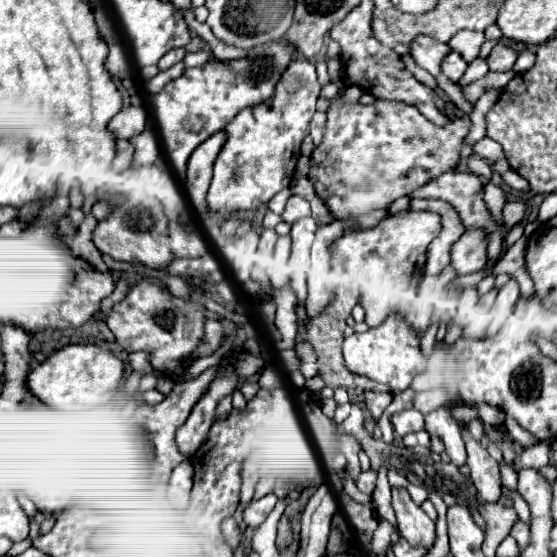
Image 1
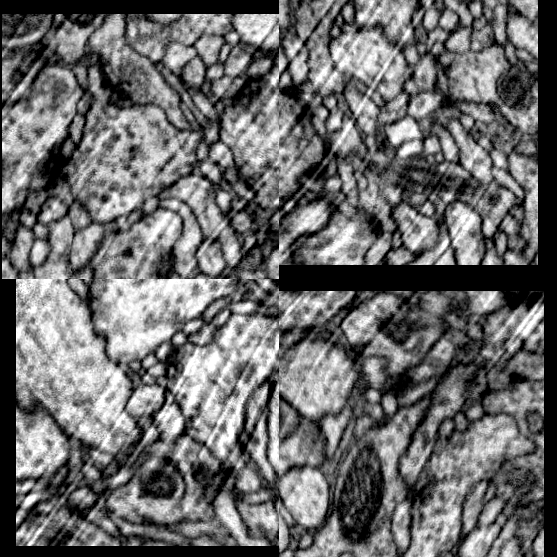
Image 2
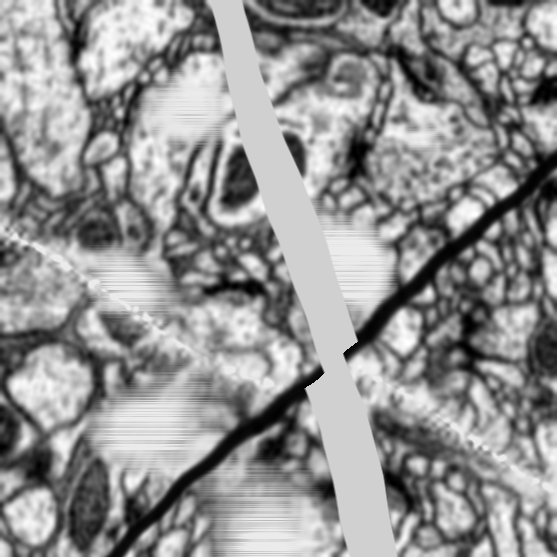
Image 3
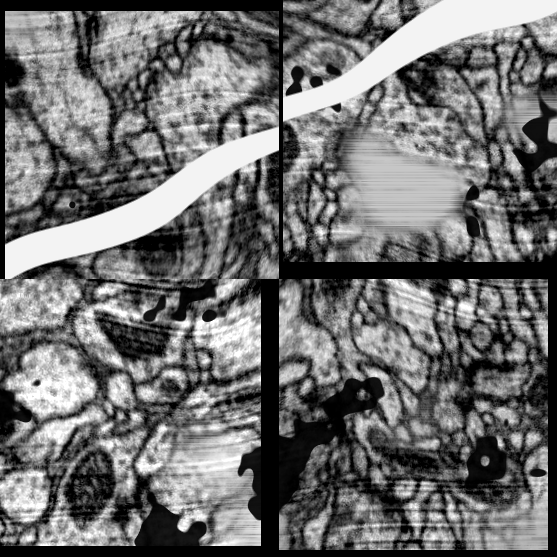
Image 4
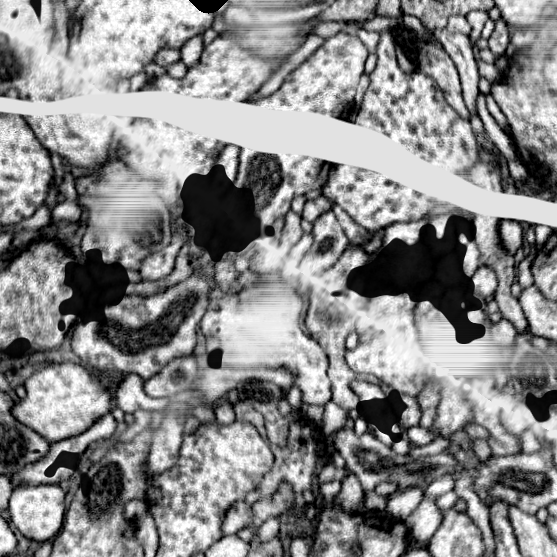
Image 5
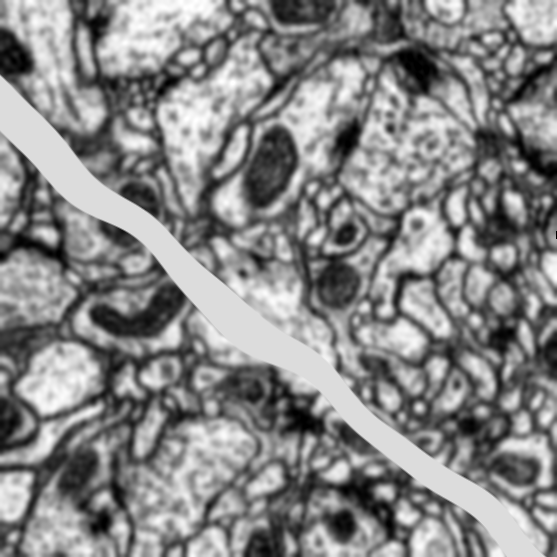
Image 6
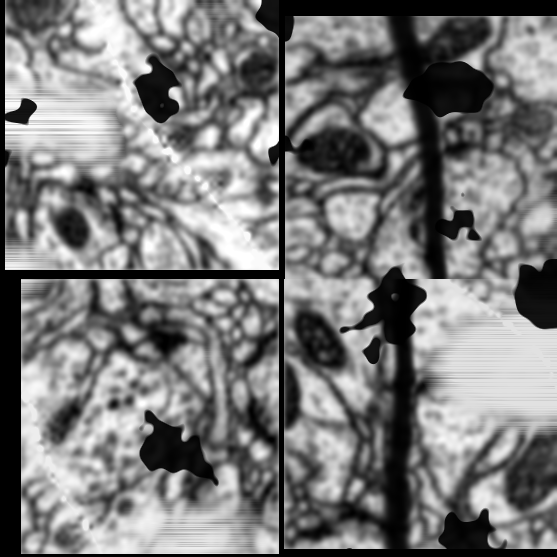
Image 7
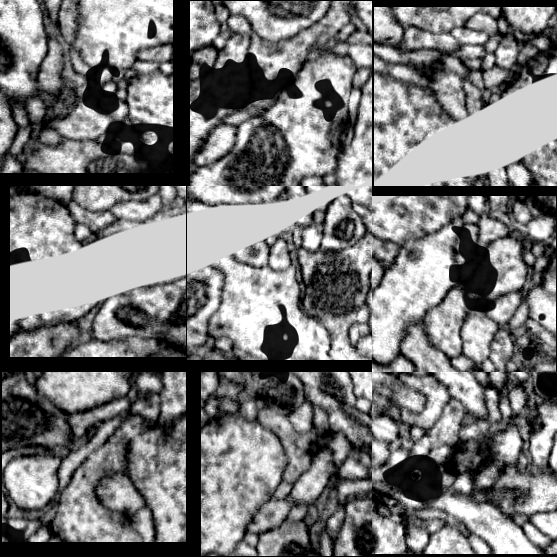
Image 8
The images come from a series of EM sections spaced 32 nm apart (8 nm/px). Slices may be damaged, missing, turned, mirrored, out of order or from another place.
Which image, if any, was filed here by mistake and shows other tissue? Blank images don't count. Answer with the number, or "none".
none

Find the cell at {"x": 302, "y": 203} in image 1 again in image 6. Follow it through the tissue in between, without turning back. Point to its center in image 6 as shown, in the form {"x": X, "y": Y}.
{"x": 325, "y": 199}

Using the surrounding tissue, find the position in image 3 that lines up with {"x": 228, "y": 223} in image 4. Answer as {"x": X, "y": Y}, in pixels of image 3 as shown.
{"x": 167, "y": 222}

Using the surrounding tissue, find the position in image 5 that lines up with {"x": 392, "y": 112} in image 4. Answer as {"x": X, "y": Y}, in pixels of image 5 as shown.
{"x": 384, "y": 85}

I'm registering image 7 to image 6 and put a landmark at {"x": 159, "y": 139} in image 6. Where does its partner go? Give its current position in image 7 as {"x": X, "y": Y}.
{"x": 417, "y": 435}

